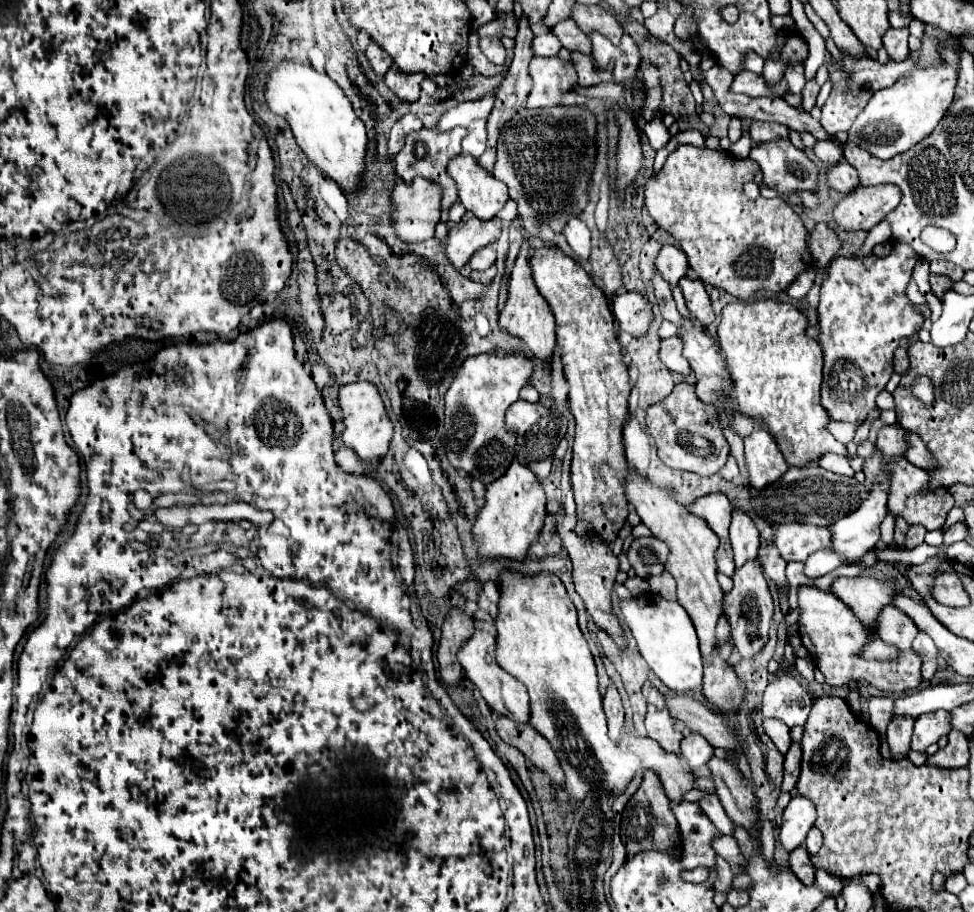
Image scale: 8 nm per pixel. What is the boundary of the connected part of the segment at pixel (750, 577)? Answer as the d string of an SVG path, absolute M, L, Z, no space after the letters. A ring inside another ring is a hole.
M751 561L743 565L743 569L737 569L733 575L733 589L725 593L725 615L731 625L731 637L733 645L739 651L741 657L749 659L757 655L769 641L769 625L773 617L773 599L769 593L769 585L761 573L761 565L757 561Z

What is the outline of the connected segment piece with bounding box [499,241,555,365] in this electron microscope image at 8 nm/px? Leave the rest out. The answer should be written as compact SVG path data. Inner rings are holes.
M525 241L523 247L521 247L519 257L515 261L515 267L511 271L509 301L507 301L505 309L499 315L499 327L501 327L503 333L509 333L509 335L521 339L527 345L527 349L531 351L533 359L537 359L545 365L551 365L553 349L555 349L555 317L553 317L547 301L543 301L543 297L539 297L539 291L533 285L531 271L529 271L529 265L527 265L529 253L531 253L531 247Z

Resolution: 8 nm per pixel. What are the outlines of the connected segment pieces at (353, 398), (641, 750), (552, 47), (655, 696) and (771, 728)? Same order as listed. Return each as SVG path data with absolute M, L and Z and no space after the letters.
M351 383L343 385L339 391L339 407L343 413L343 443L353 449L363 463L373 463L375 459L383 459L387 455L387 447L393 435L393 425L385 413L379 391L373 383Z
M517 571L501 573L501 605L497 615L497 661L499 665L515 675L529 691L529 707L531 717L529 725L535 727L557 751L557 759L565 773L563 785L553 785L555 801L559 805L559 813L567 819L569 813L577 811L589 791L617 795L627 789L637 771L655 771L663 783L663 789L671 801L681 801L685 791L693 789L693 773L687 769L683 757L675 753L667 753L649 737L639 737L629 729L621 731L619 741L611 741L607 735L605 713L601 707L601 693L597 689L597 671L595 661L589 651L589 645L577 625L577 609L571 603L567 589L561 585L561 579L551 573L541 573L537 577L521 577Z
M545 33L545 35L537 35L531 43L531 49L537 57L555 57L561 49L559 41L555 41L553 33Z
M649 681L643 685L643 697L645 697L645 701L647 701L649 705L653 705L655 709L665 709L663 695L661 695L655 687L651 687L651 683L649 683Z
M763 719L763 729L769 735L769 739L775 743L775 747L785 755L789 745L791 745L791 737L789 737L789 727L783 725L783 721L775 721L775 719Z

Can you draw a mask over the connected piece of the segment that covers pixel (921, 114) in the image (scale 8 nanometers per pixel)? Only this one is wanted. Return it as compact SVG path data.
M947 49L943 51L943 59L945 65L919 69L907 77L901 77L893 87L873 93L867 107L853 121L847 141L869 151L873 157L887 161L927 137L953 101L953 89L957 81L957 55Z

